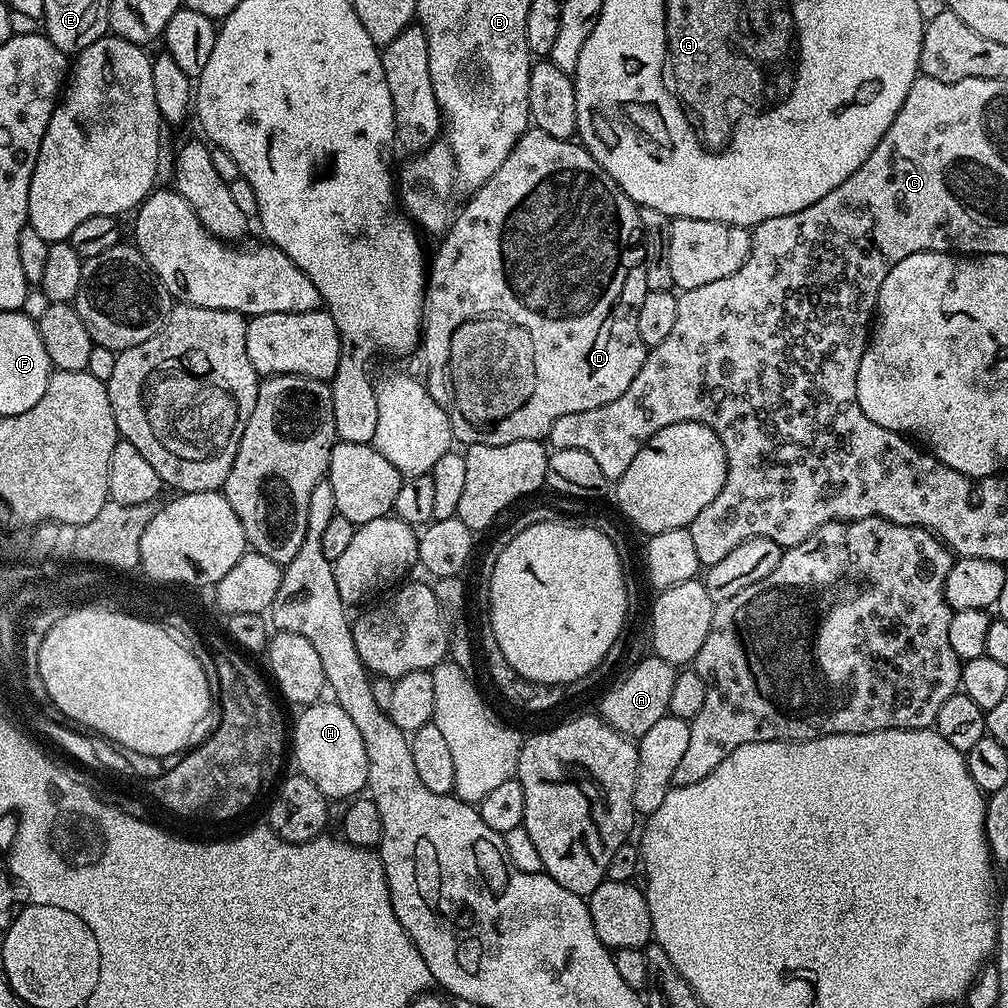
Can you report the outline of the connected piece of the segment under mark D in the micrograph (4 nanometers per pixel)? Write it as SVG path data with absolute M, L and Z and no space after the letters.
M529 127L527 132L522 134L522 138L514 146L514 150L510 150L510 154L506 158L506 162L502 162L502 166L498 166L498 170L494 170L492 177L478 189L471 193L472 196L468 200L468 205L464 209L455 213L452 227L443 235L440 249L436 252L436 257L431 257L430 271L426 276L426 311L422 321L422 352L424 348L424 360L428 363L428 378L426 377L426 385L428 392L433 396L434 402L445 411L446 418L449 419L452 427L452 435L457 441L461 440L461 445L469 444L485 444L486 446L502 446L510 442L518 442L519 440L538 440L543 441L547 437L548 431L554 422L558 422L558 418L566 418L566 414L582 414L582 410L594 410L606 406L610 402L614 402L614 398L622 398L622 394L626 394L630 382L634 382L638 370L642 370L642 362L647 358L649 349L642 342L642 338L638 334L638 310L642 310L642 302L649 292L646 286L646 265L644 257L646 249L642 239L642 229L640 227L640 208L627 194L618 186L618 182L614 182L614 178L610 178L610 174L606 174L606 170L602 170L602 166L598 166L598 162L594 162L592 155L584 149L584 145L579 142L573 142L571 139L563 140L562 138L554 138L551 134L546 134L542 130Z

